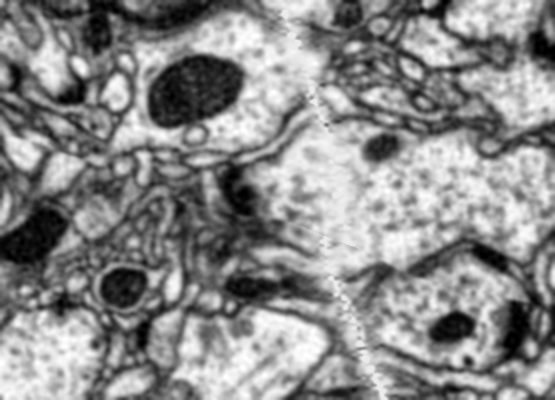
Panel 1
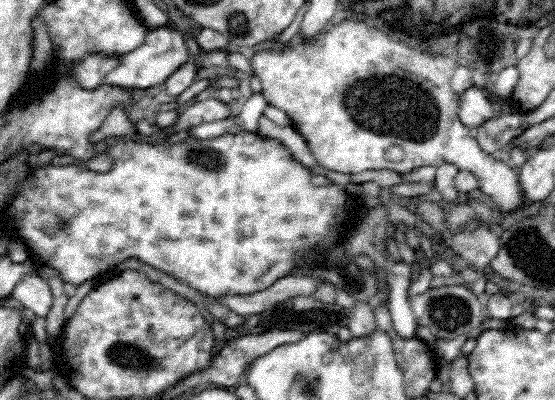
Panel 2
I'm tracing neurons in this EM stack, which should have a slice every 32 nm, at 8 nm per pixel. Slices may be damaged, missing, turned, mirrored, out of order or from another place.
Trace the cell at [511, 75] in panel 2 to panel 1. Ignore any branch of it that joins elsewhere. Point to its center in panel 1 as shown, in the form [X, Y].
[80, 68]

